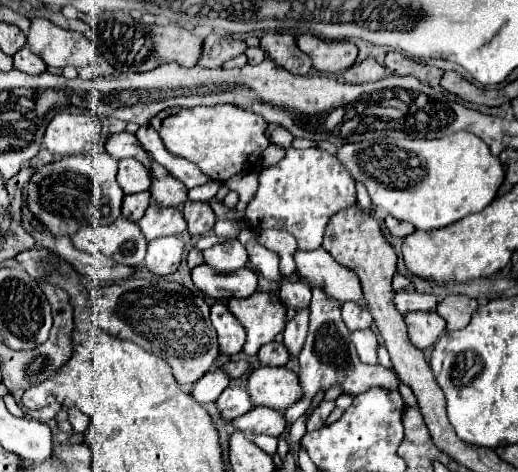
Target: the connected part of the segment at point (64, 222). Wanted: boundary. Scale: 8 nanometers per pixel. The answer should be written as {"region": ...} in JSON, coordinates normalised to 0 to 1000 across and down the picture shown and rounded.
{"region":[[[205,322],[189,331],[131,331],[69,360],[54,390],[54,441],[104,500],[139,500],[154,479],[216,475],[232,458],[239,407],[224,386],[228,343]]]}

